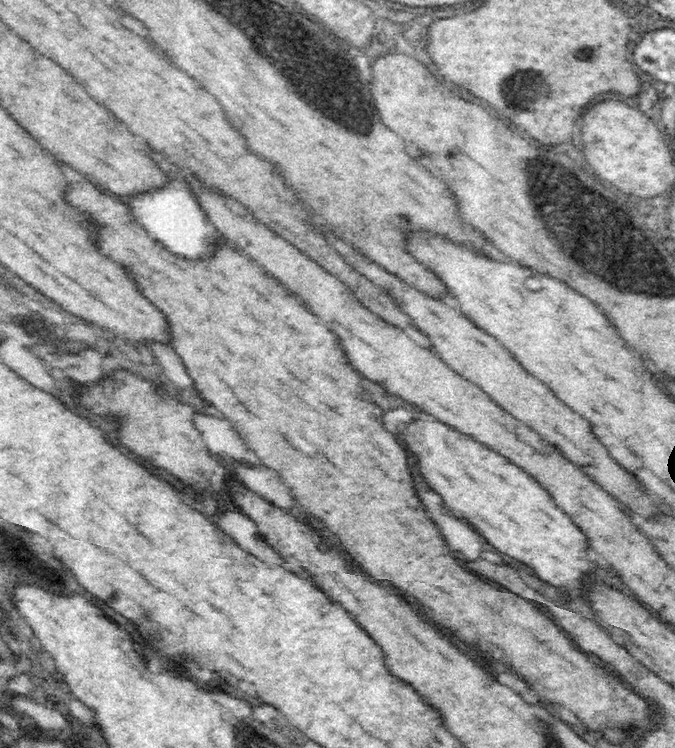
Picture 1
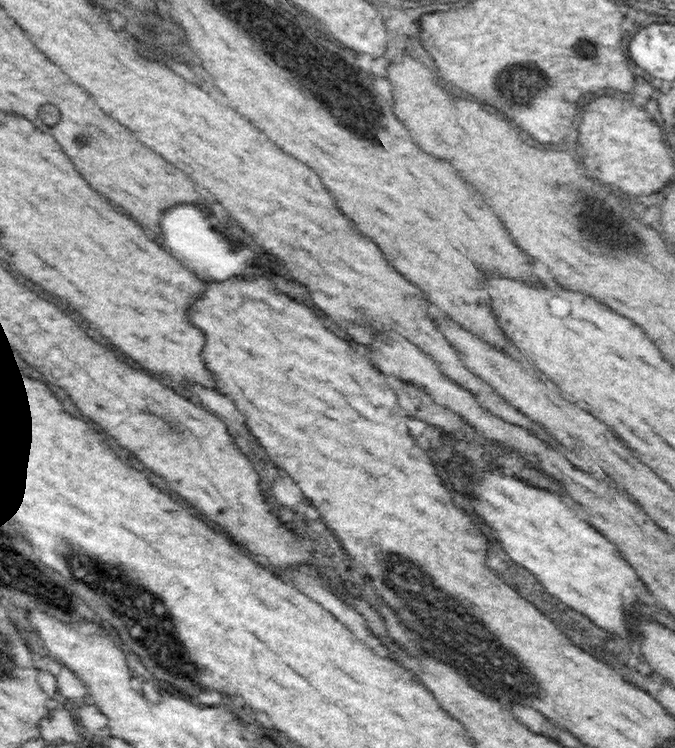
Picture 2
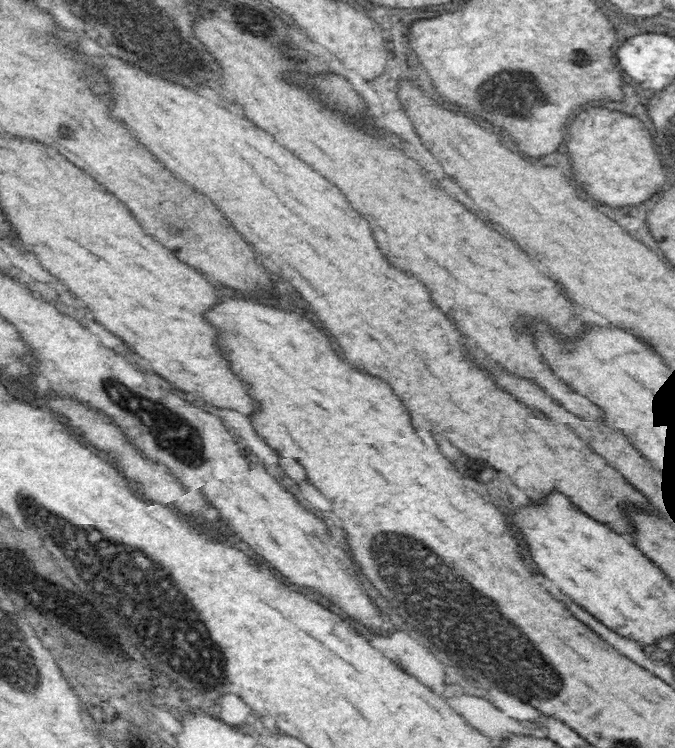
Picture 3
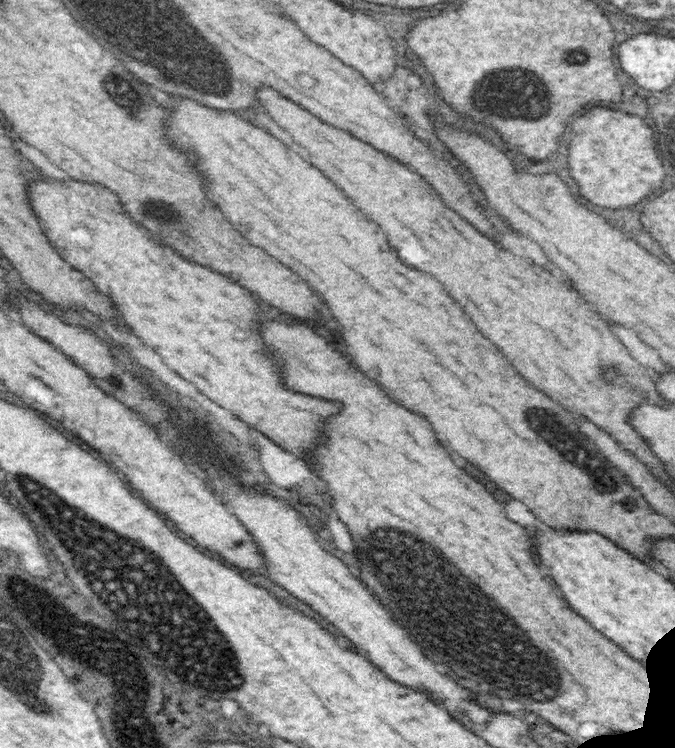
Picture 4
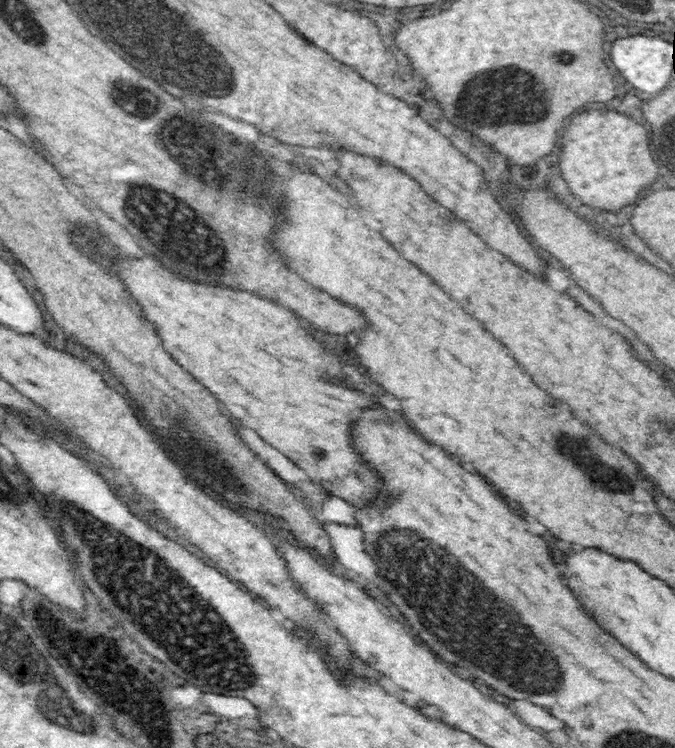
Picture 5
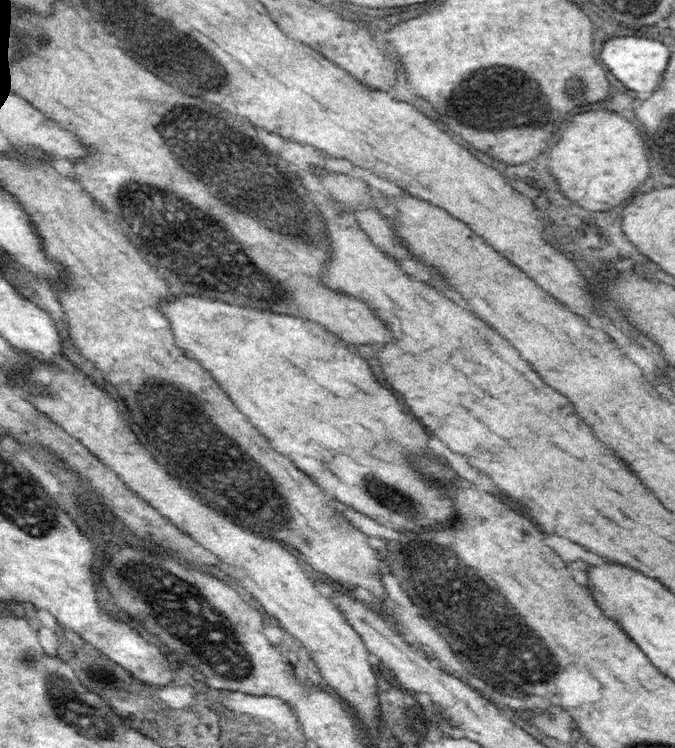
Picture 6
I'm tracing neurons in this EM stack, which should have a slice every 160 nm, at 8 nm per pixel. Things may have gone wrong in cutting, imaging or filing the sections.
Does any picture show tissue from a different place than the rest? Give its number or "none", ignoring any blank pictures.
none

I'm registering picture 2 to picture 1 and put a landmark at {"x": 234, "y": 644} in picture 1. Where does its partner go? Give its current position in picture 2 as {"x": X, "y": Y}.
{"x": 230, "y": 649}

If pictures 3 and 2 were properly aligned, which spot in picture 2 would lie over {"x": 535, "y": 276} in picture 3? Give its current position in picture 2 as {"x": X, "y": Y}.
{"x": 537, "y": 268}

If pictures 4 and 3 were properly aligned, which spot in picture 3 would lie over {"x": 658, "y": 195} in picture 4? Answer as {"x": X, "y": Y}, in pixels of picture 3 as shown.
{"x": 651, "y": 196}

